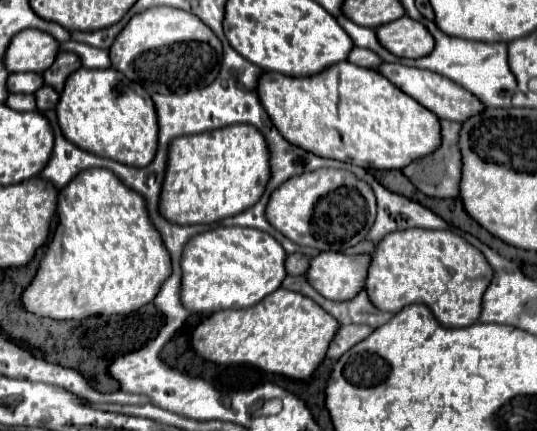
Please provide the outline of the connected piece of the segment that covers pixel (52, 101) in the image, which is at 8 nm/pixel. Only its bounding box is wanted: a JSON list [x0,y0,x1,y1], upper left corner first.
[35,85,59,111]

